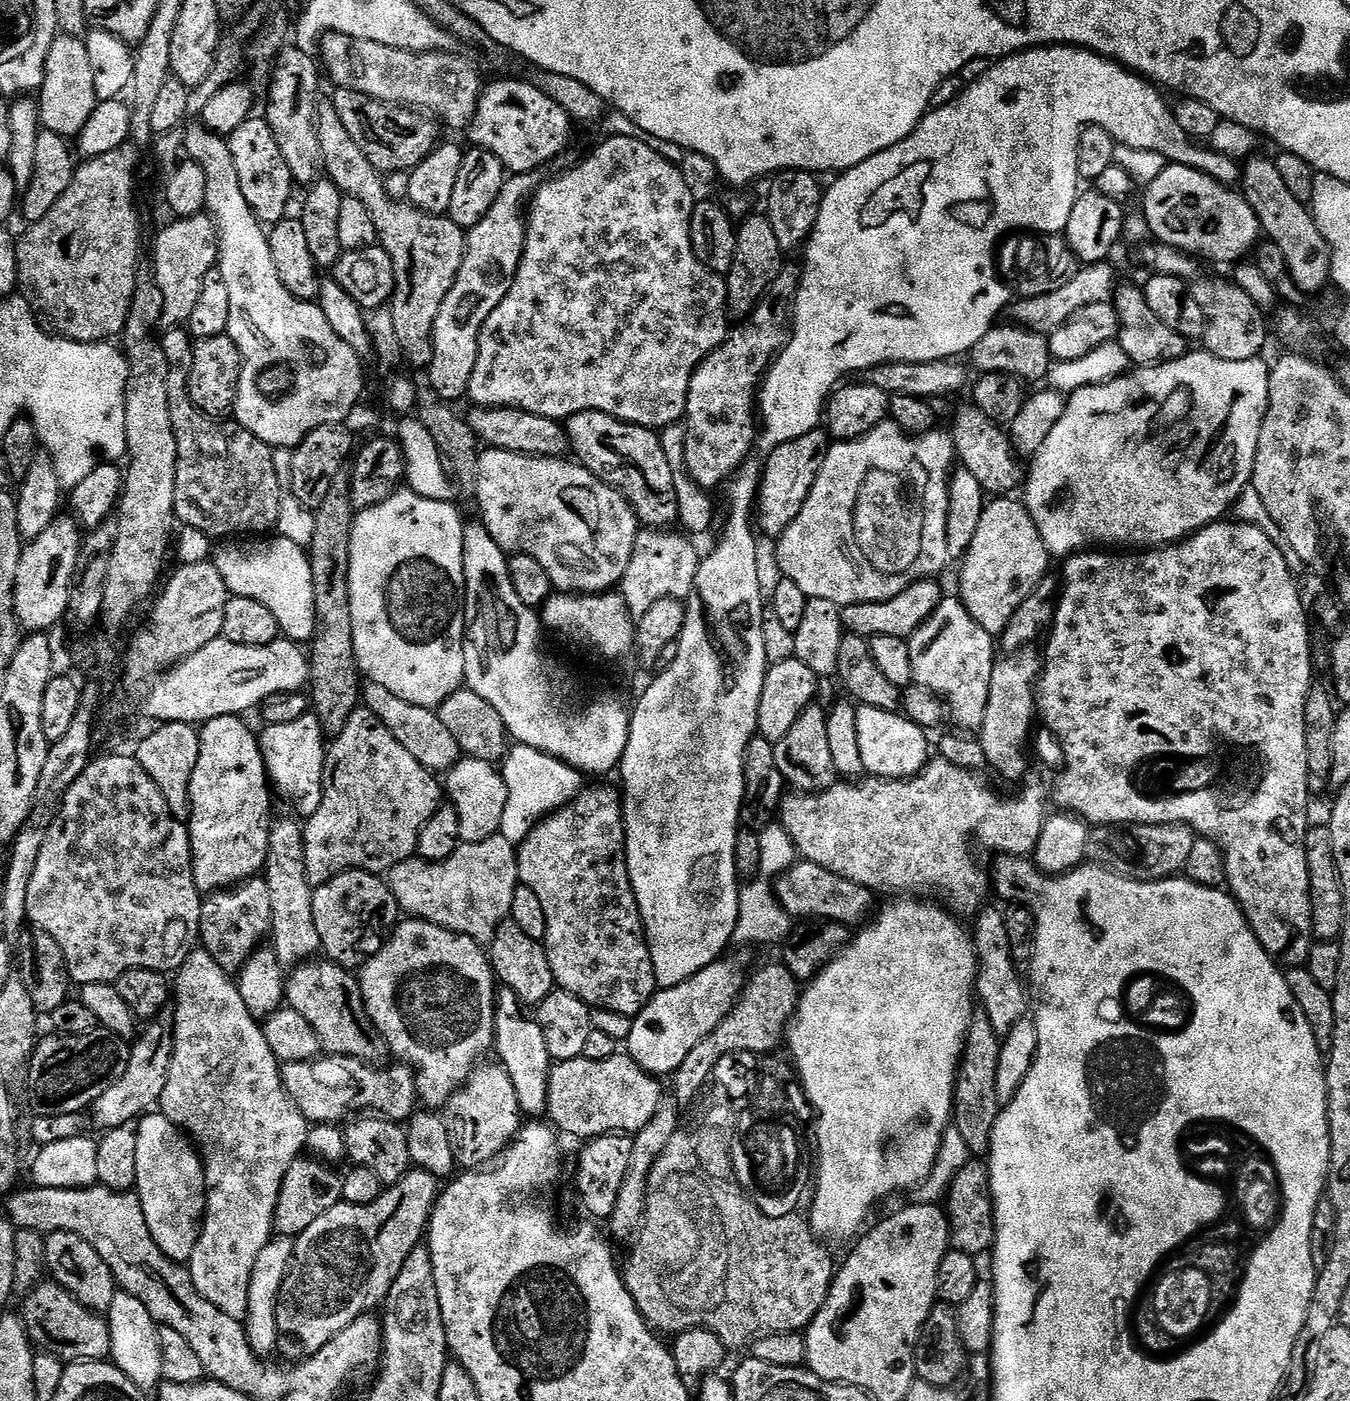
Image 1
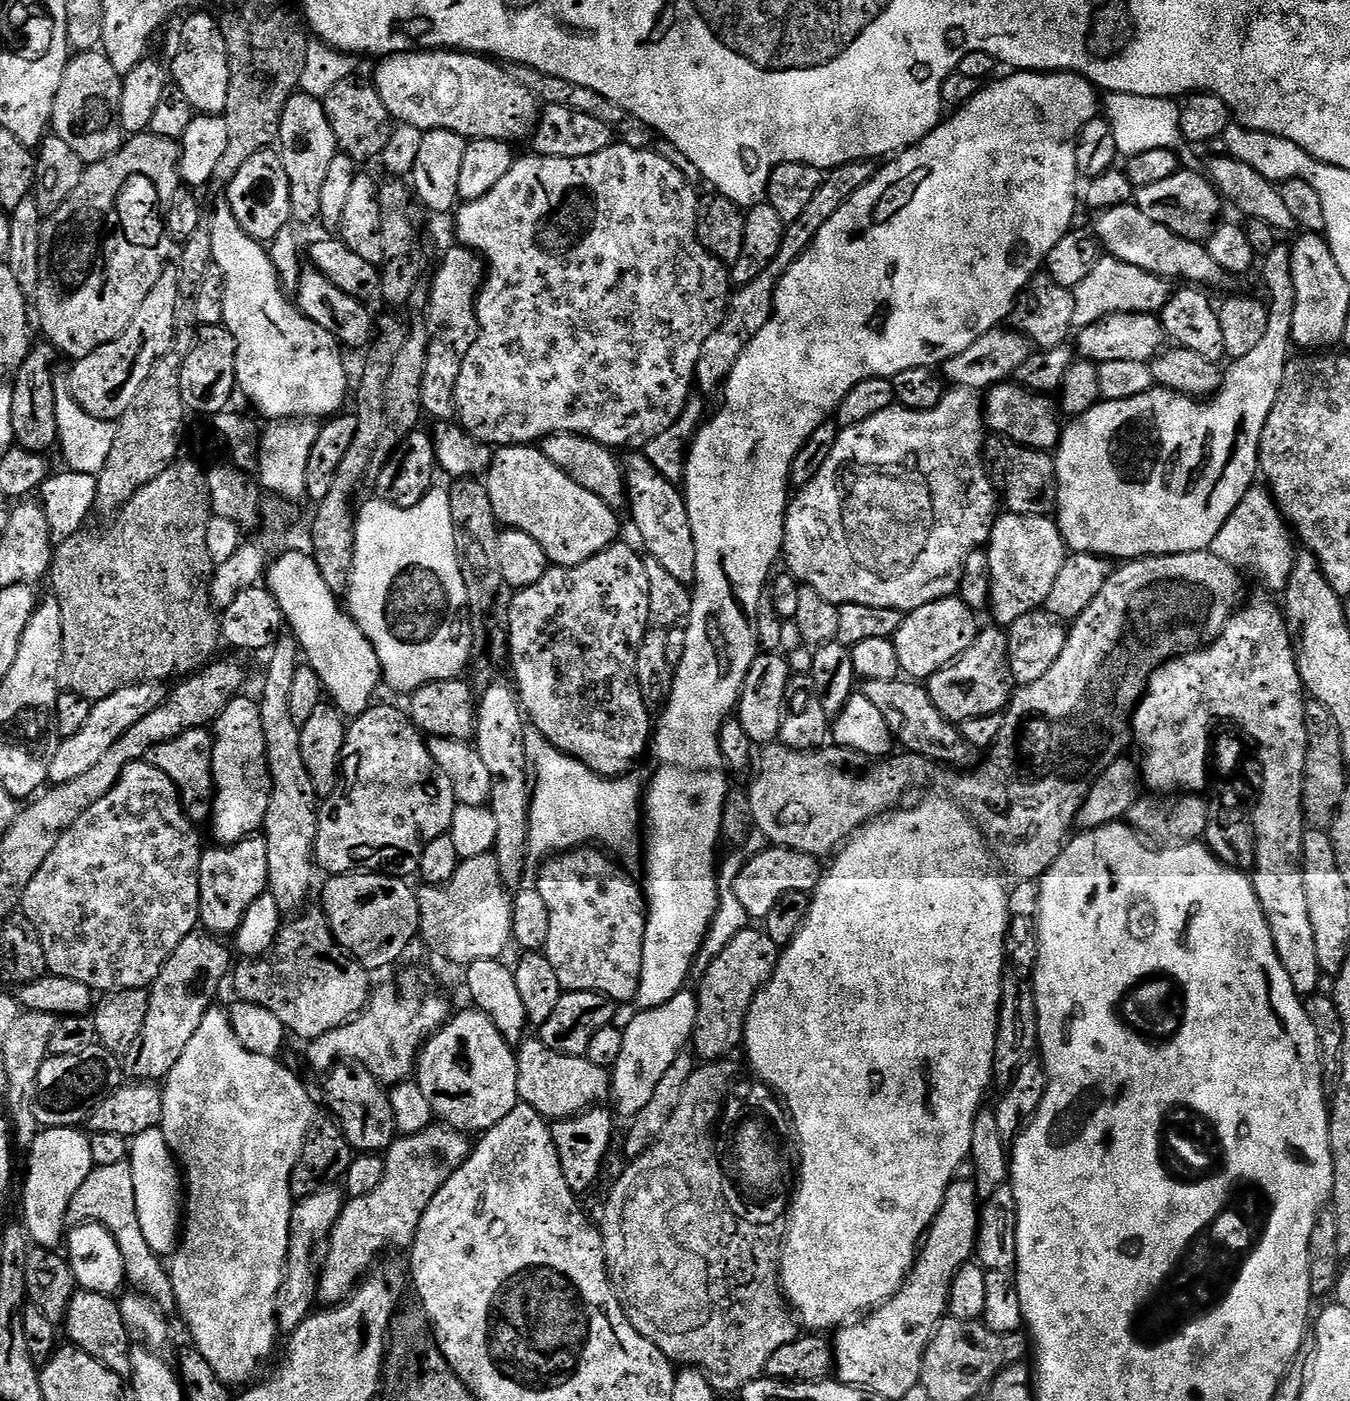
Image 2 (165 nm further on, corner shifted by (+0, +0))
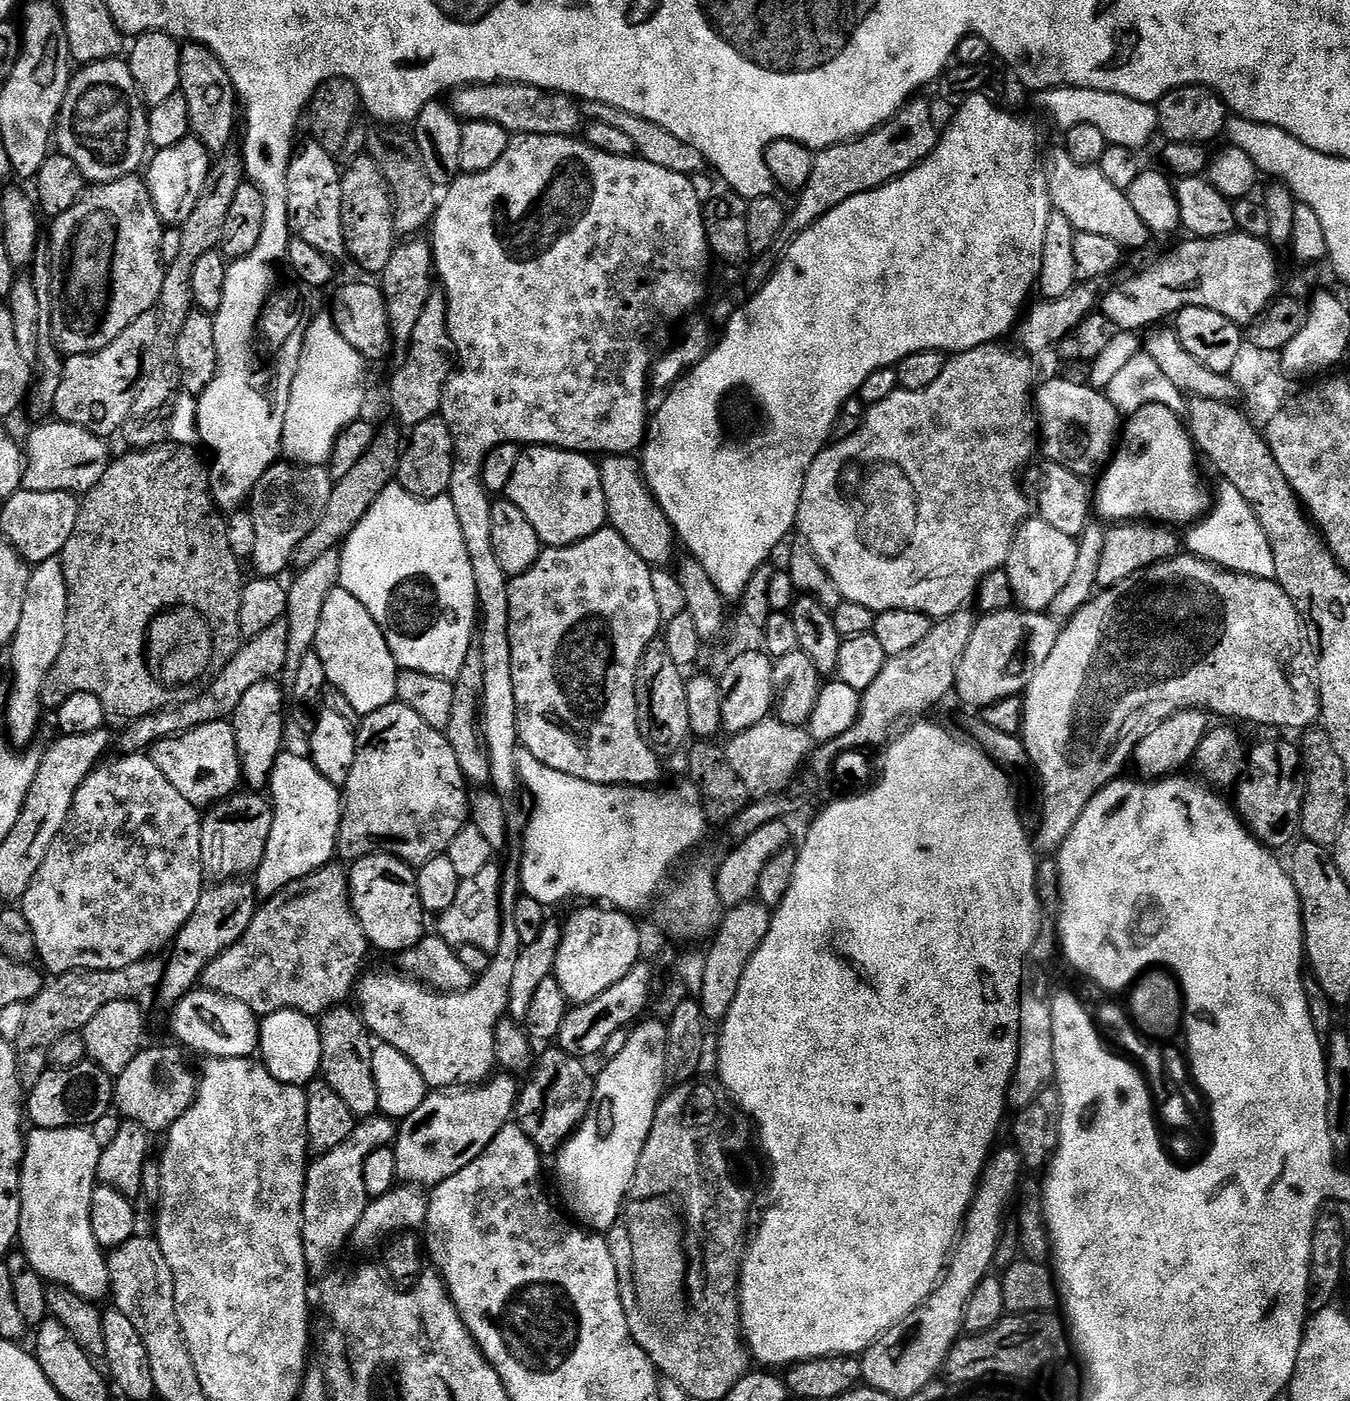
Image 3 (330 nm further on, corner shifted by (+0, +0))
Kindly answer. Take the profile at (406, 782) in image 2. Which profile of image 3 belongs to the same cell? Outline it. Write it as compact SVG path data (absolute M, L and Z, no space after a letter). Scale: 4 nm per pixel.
M393 702L363 717L354 770L350 770L342 803L344 817L340 820L338 845L341 857L344 855L348 862L355 862L364 856L387 854L406 864L419 866L430 858L445 855L450 842L454 842L454 834L469 823L470 785L464 779L462 766L458 766L447 735L434 730L434 726L426 726L410 706Z

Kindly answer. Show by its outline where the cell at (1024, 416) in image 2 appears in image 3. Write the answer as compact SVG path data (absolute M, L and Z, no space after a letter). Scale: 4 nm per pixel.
M1050 380L1046 384L1041 383L1038 388L1038 448L1044 451L1042 454L1044 460L1053 460L1058 466L1062 466L1066 470L1070 470L1074 474L1085 478L1092 478L1097 475L1111 460L1113 451L1118 443L1118 437L1122 431L1122 414L1114 406L1114 402L1110 402L1107 391L1099 388L1093 388L1091 383L1084 382L1079 384L1076 380Z

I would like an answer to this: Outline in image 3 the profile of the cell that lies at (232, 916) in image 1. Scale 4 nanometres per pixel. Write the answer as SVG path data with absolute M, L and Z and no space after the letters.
M260 794L240 795L233 795L221 800L219 804L211 805L200 821L204 870L216 882L244 878L255 873L266 851L273 805L267 799L264 801Z

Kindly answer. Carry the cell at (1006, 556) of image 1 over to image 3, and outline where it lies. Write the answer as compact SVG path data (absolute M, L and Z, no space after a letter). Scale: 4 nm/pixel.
M1039 518L1025 520L1014 538L1006 565L1013 601L1025 612L1048 612L1054 598L1058 598L1074 575L1079 549L1077 537L1061 534L1050 522Z

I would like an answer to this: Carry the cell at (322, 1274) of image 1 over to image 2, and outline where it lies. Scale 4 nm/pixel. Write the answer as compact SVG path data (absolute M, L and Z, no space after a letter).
M436 1122L418 1133L401 1135L388 1147L386 1153L386 1174L382 1183L370 1194L353 1196L347 1201L338 1218L338 1222L332 1227L332 1236L328 1240L328 1255L320 1269L320 1285L316 1291L319 1303L324 1306L340 1304L347 1300L356 1285L369 1275L372 1263L383 1254L387 1248L411 1249L418 1222L426 1210L426 1206L446 1186L446 1182L468 1160L473 1145L468 1144L469 1137L457 1128L451 1128L449 1124Z

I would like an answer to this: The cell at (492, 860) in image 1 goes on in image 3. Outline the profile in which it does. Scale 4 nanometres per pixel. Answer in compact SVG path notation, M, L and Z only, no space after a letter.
M493 862L488 864L474 878L460 881L458 898L450 910L439 913L435 931L454 949L462 946L478 946L478 950L486 950L489 954L498 950L498 942L502 938L502 922L504 916L500 912L500 878L501 865Z

